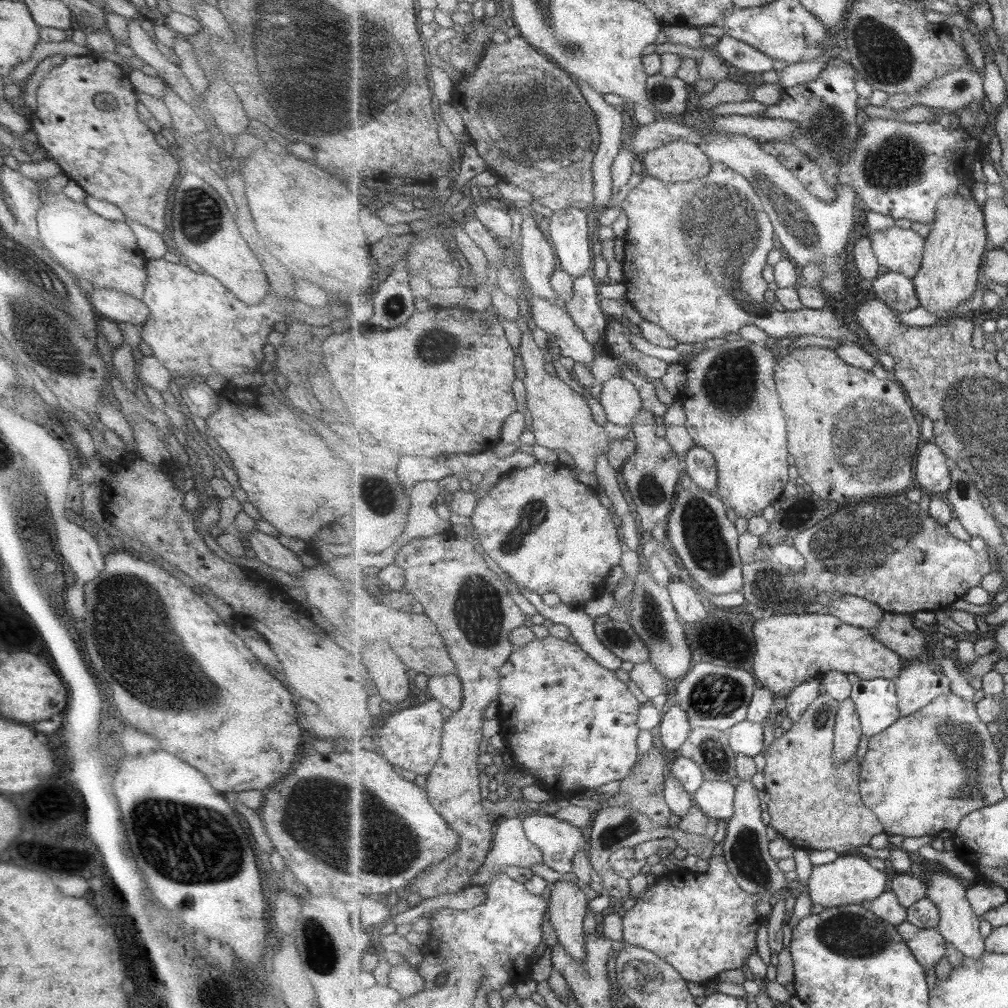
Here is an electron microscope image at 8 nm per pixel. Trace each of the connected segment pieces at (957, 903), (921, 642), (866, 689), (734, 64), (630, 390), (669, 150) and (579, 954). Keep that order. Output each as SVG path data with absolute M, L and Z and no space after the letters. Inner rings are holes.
M944 871L931 874L927 884L929 884L927 897L938 906L940 912L938 931L967 958L981 958L986 952L986 938L981 936L979 930L982 917L974 911L970 899L967 898L968 889L957 878Z
M886 613L879 626L869 630L879 642L897 651L903 660L918 660L925 652L925 636L922 630L913 626L913 616L900 613Z
M862 680L852 684L852 697L866 736L887 730L902 716L895 680Z
M727 34L719 38L719 41L713 45L713 49L718 52L720 59L740 75L761 74L774 70L775 59Z
M621 375L603 382L599 402L605 410L607 420L616 425L633 424L643 409L639 390Z
M681 140L642 155L642 163L649 175L663 182L684 183L707 177L713 160L697 144Z
M556 881L550 898L550 922L558 942L579 960L587 960L587 941L583 920L587 916L590 892L578 882Z

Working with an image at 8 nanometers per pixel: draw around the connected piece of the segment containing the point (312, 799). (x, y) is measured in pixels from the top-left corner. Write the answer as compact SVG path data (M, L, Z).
M335 745L329 754L327 752L321 752L319 754L305 756L305 760L301 760L295 766L293 774L289 774L283 782L265 788L264 800L258 813L273 850L277 851L282 857L285 869L292 872L296 880L306 886L307 895L309 896L327 894L346 902L352 899L361 899L369 905L375 905L379 901L386 902L387 896L389 898L395 898L399 892L406 892L407 887L414 878L417 878L423 870L429 868L433 862L439 862L439 860L443 860L449 854L453 854L453 852L459 850L460 838L457 836L457 832L451 829L449 823L447 823L447 819L442 814L439 814L438 810L435 810L435 807L430 803L426 789L420 788L415 782L409 782L397 774L393 770L393 765L374 745L365 745L363 747L339 747Z

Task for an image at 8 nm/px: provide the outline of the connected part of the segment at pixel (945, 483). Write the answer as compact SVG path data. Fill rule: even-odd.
M927 442L920 447L916 480L930 495L948 492L951 488L951 461L937 444Z

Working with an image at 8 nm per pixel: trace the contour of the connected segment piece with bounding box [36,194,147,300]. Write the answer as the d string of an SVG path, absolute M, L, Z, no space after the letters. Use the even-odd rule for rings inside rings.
M57 194L41 204L36 213L36 228L38 230L37 240L72 276L89 281L94 288L118 290L140 300L143 292L143 280L147 280L147 273L145 273L146 258L141 255L141 251L135 243L135 235L124 221L111 221L101 218L89 211L85 204L73 202L68 197Z

